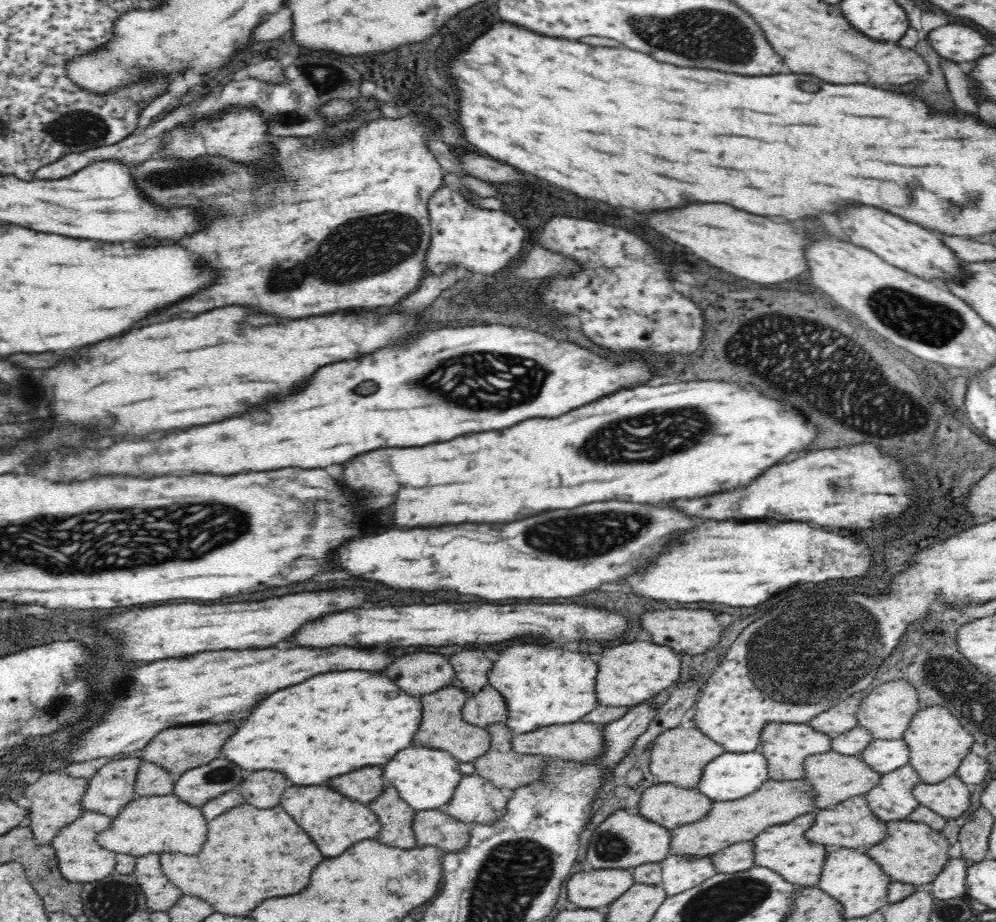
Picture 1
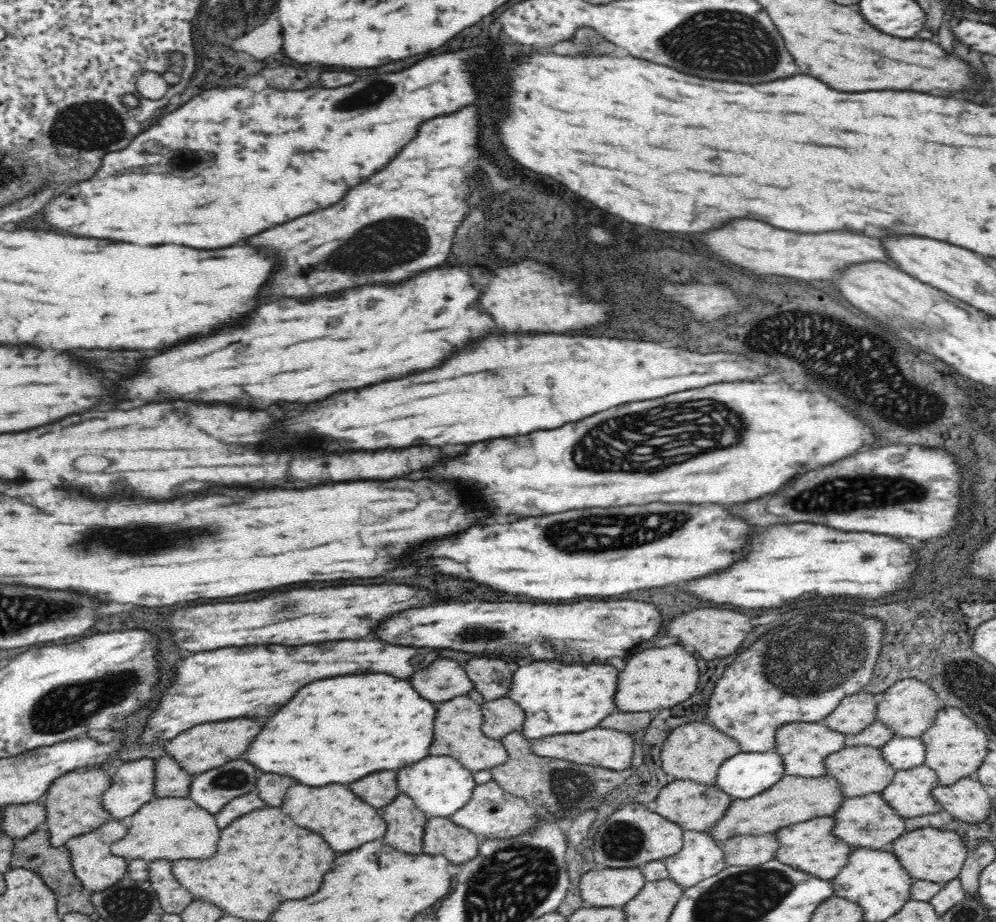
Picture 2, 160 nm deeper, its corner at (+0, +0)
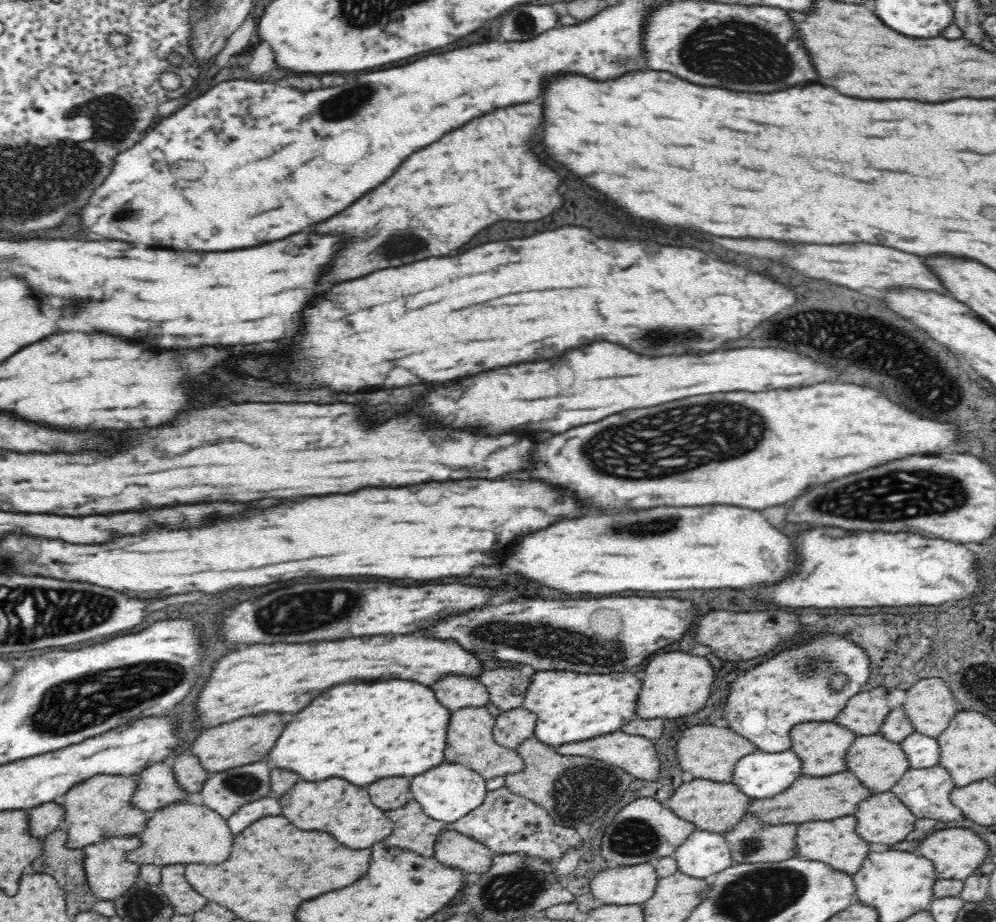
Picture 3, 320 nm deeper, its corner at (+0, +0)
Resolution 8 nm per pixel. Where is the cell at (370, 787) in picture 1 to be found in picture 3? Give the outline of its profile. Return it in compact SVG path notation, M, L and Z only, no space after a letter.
M386 778L368 786L372 802L382 810L394 810L408 802L410 798L410 780L408 778Z

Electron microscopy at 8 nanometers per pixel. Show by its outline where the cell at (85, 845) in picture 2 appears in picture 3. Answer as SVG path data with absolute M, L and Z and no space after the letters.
M138 836L110 837L83 848L85 852L85 875L96 898L113 901L135 885L139 879L140 867L138 863L130 862L127 859L127 854L140 845L141 839Z

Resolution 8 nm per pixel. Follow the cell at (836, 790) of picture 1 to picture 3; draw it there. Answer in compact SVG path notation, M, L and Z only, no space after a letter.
M881 732L856 737L847 752L847 765L862 785L876 793L891 791L900 778L904 777L904 773L911 768L901 743L888 740Z

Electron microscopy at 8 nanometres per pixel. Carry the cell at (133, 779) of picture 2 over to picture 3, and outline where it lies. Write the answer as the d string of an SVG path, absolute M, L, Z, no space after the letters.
M169 762L153 764L132 778L136 778L138 786L131 801L134 806L146 812L155 812L174 803L189 801L190 792L178 785Z

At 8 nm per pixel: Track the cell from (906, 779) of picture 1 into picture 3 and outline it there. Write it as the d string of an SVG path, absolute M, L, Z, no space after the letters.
M938 764L925 769L910 768L891 791L917 816L918 819L934 819L952 822L964 819L963 812L952 802L951 792L956 790L951 774Z

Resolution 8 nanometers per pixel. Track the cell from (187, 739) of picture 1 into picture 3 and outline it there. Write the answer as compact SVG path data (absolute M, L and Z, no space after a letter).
M258 714L258 716L246 716L238 718L234 722L216 726L202 731L202 734L192 742L187 749L188 753L196 755L201 765L212 774L247 765L248 762L258 762L268 756L280 734L284 732L286 720L282 720L282 714Z

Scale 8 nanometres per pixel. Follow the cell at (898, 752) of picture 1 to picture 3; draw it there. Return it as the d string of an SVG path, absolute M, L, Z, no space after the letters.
M914 733L901 742L911 768L925 769L940 762L940 745L937 738Z

